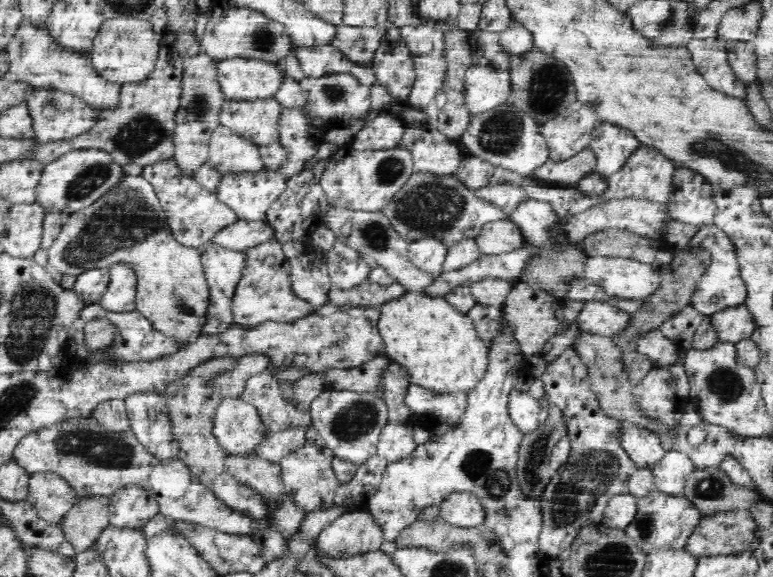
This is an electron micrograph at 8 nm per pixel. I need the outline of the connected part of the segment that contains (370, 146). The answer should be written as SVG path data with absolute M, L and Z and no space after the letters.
M378 114L352 140L354 150L388 150L399 146L408 124L390 114Z

